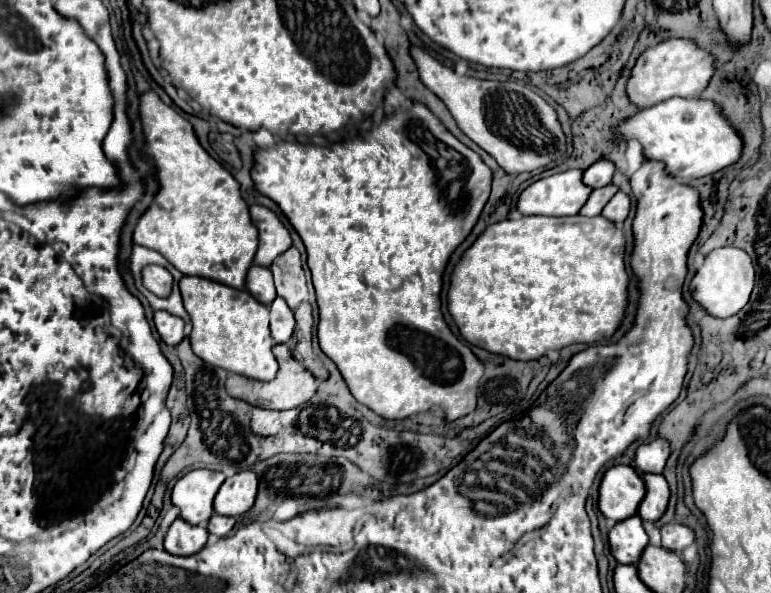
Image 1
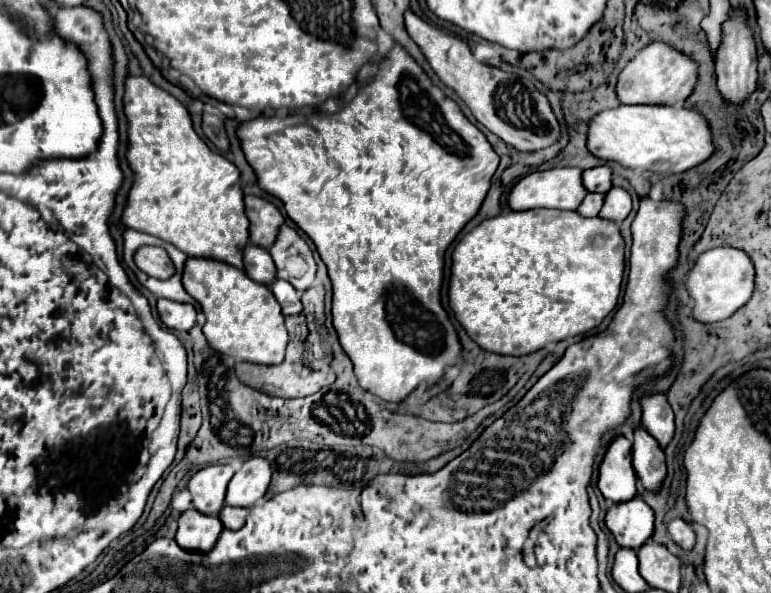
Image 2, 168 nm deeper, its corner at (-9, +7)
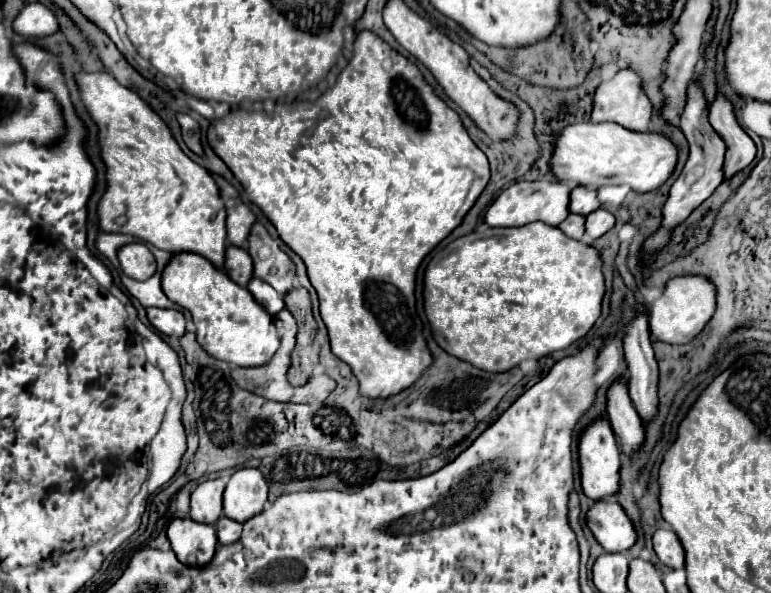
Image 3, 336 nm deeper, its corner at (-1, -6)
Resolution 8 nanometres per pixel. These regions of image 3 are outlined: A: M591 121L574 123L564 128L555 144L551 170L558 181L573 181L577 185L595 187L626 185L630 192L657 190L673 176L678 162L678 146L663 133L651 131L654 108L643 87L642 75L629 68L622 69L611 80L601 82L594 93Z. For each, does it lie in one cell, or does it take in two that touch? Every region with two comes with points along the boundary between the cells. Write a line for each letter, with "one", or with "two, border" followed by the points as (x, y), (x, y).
A: two, border (591, 121), (614, 121), (636, 131), (650, 130)

